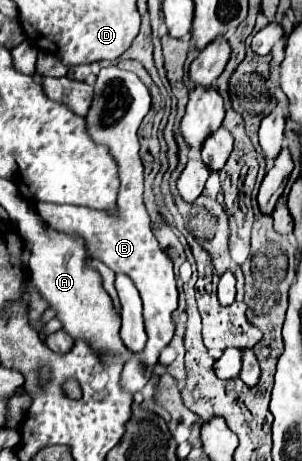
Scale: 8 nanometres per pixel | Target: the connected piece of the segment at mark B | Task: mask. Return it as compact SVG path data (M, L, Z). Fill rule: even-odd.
M102 67L94 83L94 101L86 115L86 129L94 143L108 147L110 155L118 165L120 189L116 199L116 211L108 213L90 207L56 203L36 203L36 211L52 229L84 239L86 253L90 257L100 259L114 273L124 273L134 281L144 303L144 325L148 333L148 343L140 351L140 361L148 363L148 367L154 367L158 363L160 351L170 343L174 335L172 311L178 307L178 289L172 271L172 261L160 249L150 229L150 217L142 201L144 165L142 159L138 161L138 127L150 111L150 103L150 91L136 73L124 71L120 67Z

